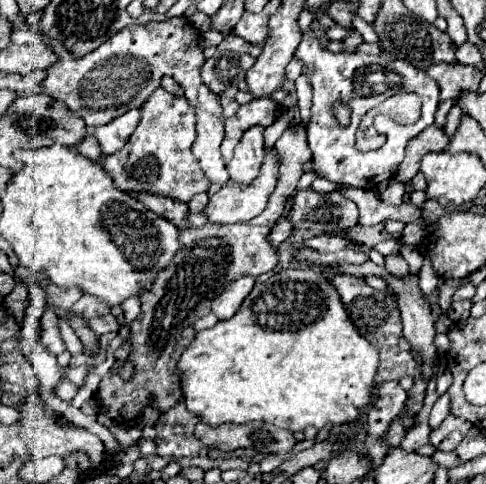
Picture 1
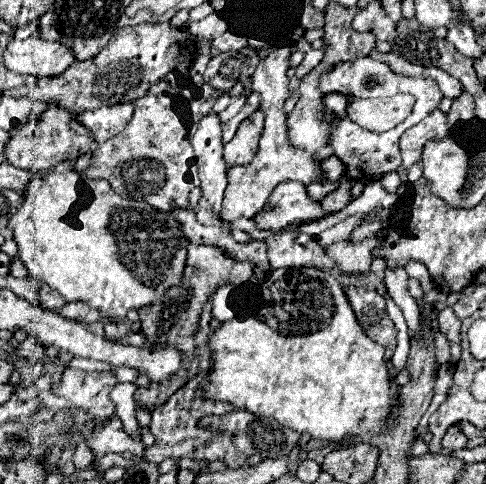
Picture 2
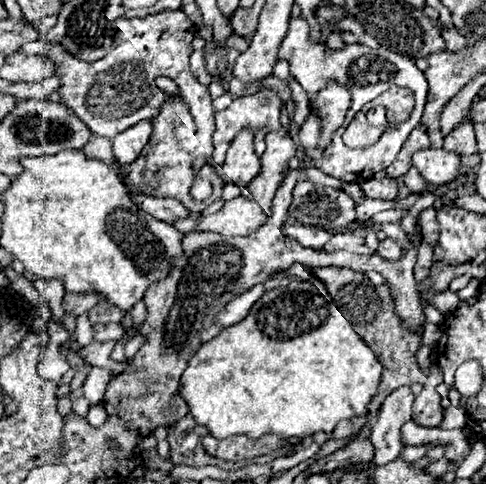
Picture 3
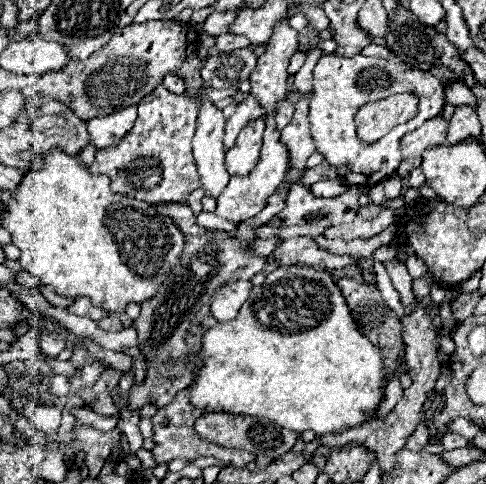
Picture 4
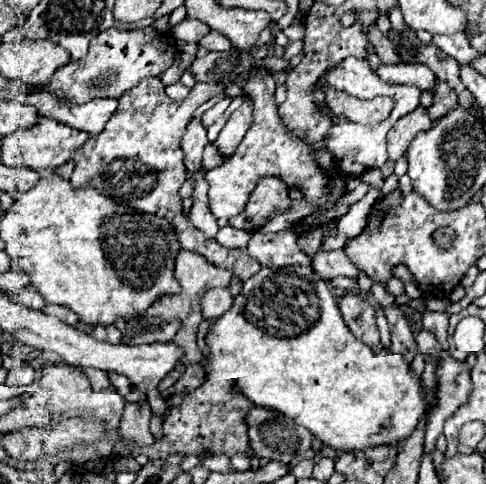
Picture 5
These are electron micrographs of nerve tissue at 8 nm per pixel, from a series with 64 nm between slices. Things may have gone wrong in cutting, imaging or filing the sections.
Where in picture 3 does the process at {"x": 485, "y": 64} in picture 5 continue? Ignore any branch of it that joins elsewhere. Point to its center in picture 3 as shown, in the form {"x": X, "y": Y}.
{"x": 454, "y": 42}

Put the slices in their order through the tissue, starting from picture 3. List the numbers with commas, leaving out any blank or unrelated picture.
3, 1, 4, 2, 5

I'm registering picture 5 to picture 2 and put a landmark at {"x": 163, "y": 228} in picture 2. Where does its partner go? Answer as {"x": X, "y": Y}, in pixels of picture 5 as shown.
{"x": 149, "y": 228}

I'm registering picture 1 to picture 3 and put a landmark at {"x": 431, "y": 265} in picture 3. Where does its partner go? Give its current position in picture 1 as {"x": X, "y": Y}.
{"x": 440, "y": 273}

